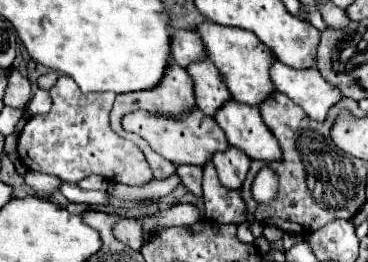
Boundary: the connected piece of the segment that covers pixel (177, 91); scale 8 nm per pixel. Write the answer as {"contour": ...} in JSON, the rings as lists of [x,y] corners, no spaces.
{"contour":[[[172,61],[172,65],[168,67],[168,73],[164,75],[164,83],[160,83],[156,89],[140,91],[140,93],[128,93],[128,95],[118,95],[116,101],[114,101],[112,113],[110,113],[110,123],[112,123],[112,129],[114,129],[120,137],[134,141],[134,143],[144,151],[144,155],[146,155],[146,141],[140,139],[140,137],[136,137],[136,135],[132,135],[132,133],[126,133],[126,131],[122,129],[122,117],[124,117],[126,113],[136,111],[136,109],[144,109],[144,111],[150,111],[150,113],[176,117],[176,115],[180,115],[180,113],[192,111],[194,107],[196,107],[196,101],[194,101],[194,83],[192,83],[190,75],[188,75],[182,67],[178,67],[178,65]]]}

